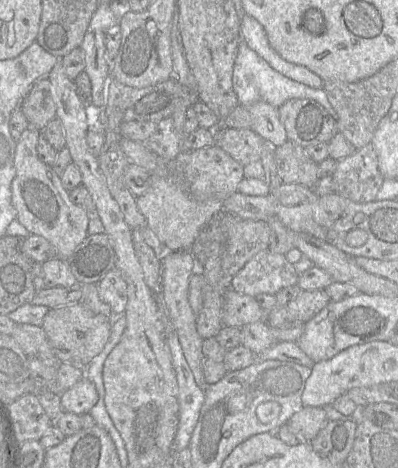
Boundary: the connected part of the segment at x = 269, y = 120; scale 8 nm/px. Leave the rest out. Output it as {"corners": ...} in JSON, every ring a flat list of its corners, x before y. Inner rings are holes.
{"corners":[[260,101,246,108,248,108,251,117,250,129,273,148,277,148,288,141,276,107]]}

